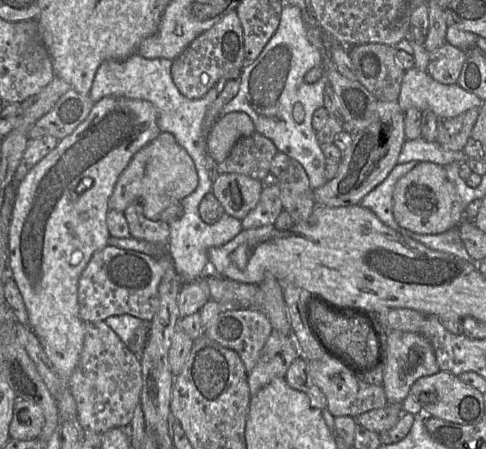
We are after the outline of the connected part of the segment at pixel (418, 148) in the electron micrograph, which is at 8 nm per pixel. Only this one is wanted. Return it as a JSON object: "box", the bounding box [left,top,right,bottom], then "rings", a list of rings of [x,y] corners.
{"box":[397,137,468,166],"rings":[[[422,137],[414,140],[405,140],[402,150],[398,156],[397,164],[410,161],[433,162],[442,166],[452,162],[467,162],[468,157],[463,152],[445,150],[435,142],[428,142]]]}

